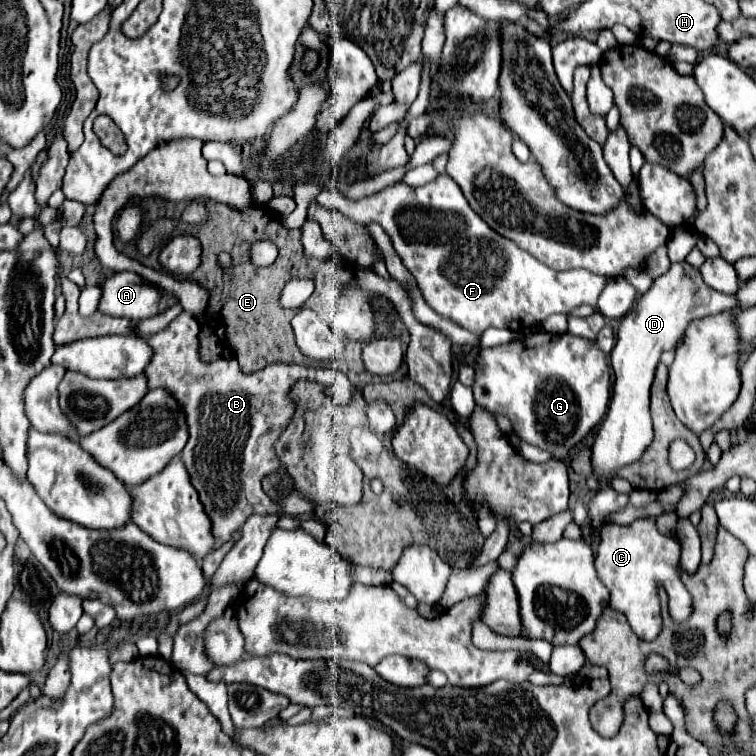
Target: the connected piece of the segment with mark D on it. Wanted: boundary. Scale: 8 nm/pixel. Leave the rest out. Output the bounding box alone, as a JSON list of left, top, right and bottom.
[587,262,739,532]

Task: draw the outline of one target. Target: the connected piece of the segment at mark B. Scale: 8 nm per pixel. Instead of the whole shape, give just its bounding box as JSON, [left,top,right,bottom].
[145,310,353,544]

